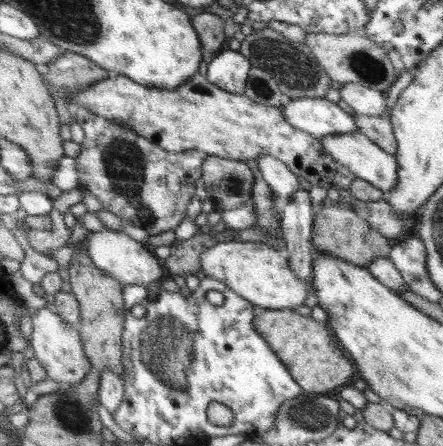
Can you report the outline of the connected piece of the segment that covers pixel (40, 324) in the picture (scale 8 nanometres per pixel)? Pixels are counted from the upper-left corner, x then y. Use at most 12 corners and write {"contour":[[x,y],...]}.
{"contour":[[51,306],[33,315],[30,346],[52,380],[74,385],[92,363]]}

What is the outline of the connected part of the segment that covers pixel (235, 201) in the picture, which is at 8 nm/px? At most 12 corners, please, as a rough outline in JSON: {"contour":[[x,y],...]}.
{"contour":[[209,155],[201,178],[223,211],[251,199],[250,163]]}

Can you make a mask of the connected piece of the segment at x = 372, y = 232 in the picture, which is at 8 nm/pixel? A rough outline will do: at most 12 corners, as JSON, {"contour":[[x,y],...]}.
{"contour":[[327,197],[310,242],[362,267],[389,258],[394,241],[347,203]]}

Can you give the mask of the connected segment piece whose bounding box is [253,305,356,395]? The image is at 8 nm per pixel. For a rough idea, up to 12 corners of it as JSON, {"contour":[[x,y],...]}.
{"contour":[[253,305],[254,329],[304,391],[356,378],[328,325]]}

